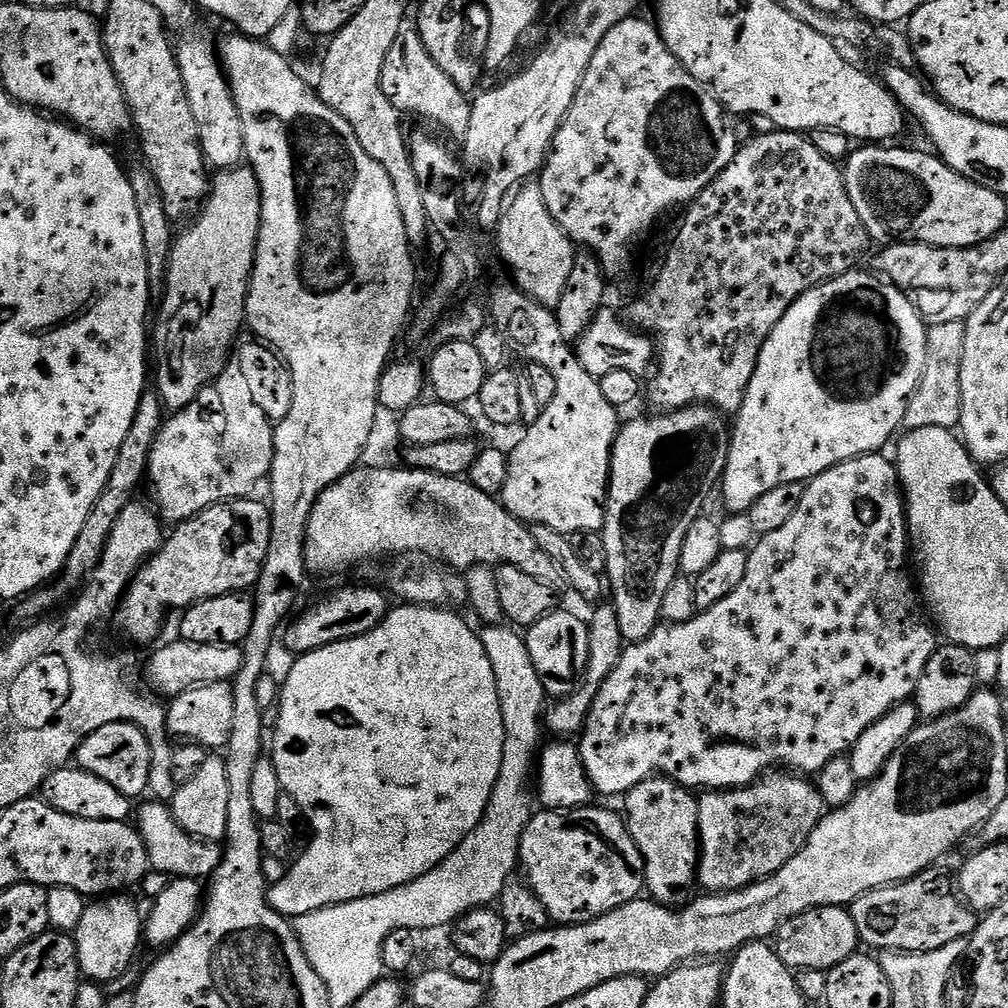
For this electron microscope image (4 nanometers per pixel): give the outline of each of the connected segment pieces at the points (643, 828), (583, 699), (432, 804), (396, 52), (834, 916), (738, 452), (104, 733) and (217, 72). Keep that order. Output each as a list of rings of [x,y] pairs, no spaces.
[[[661,774],[638,782],[638,786],[623,797],[622,803],[622,815],[630,830],[630,838],[634,838],[634,846],[638,846],[644,859],[647,895],[667,908],[679,909],[689,903],[692,887],[695,889],[698,884],[700,866],[700,801],[693,789],[684,788],[677,780]]]
[[[600,602],[595,605],[592,612],[592,620],[587,621],[588,637],[590,638],[590,652],[588,654],[588,665],[584,671],[584,679],[580,687],[575,688],[569,696],[557,699],[556,704],[547,709],[546,728],[556,738],[572,738],[583,729],[590,706],[606,678],[610,678],[610,670],[618,666],[618,658],[623,654],[626,641],[622,638],[622,629],[618,627],[618,614],[614,611],[611,603]]]
[[[407,602],[399,606],[401,608],[393,607],[382,623],[374,626],[374,630],[358,638],[334,642],[313,652],[297,655],[288,677],[282,680],[278,692],[280,713],[275,731],[270,736],[270,758],[274,762],[274,770],[278,770],[278,782],[282,782],[284,794],[298,802],[310,829],[304,860],[296,865],[293,863],[286,878],[268,889],[268,905],[285,918],[305,916],[314,910],[354,902],[358,898],[370,898],[398,886],[406,886],[406,882],[414,882],[414,878],[422,878],[422,874],[434,870],[434,866],[442,863],[479,826],[498,782],[504,749],[502,706],[498,702],[494,670],[490,667],[490,658],[486,658],[477,629],[472,629],[460,614],[446,608]]]
[[[415,27],[401,28],[398,38],[394,38],[394,46],[390,46],[390,54],[386,54],[386,66],[382,66],[382,91],[405,117],[421,116],[426,123],[441,128],[445,132],[443,133],[445,137],[453,136],[456,142],[463,141],[464,136],[470,130],[472,106],[469,93],[462,91],[446,74],[446,70],[442,70],[442,66],[438,66],[438,62],[430,58],[430,50],[426,50],[419,31]]]
[[[841,906],[811,908],[809,912],[786,921],[776,932],[774,947],[778,958],[782,958],[782,962],[788,968],[827,972],[829,968],[838,966],[838,962],[846,962],[846,958],[857,955],[861,942],[851,911]]]
[[[860,271],[847,272],[838,278],[827,280],[810,290],[806,290],[806,294],[798,297],[794,306],[790,306],[790,310],[786,310],[782,322],[778,322],[778,326],[774,326],[774,330],[766,338],[756,363],[754,378],[750,378],[750,386],[744,392],[744,401],[739,412],[735,413],[734,423],[730,428],[728,464],[724,468],[722,477],[724,504],[728,507],[729,513],[747,513],[748,508],[754,506],[754,502],[758,502],[758,498],[762,498],[762,494],[766,494],[766,490],[774,490],[774,486],[807,482],[842,462],[853,460],[859,456],[879,453],[887,446],[888,439],[892,435],[895,437],[901,431],[906,418],[906,406],[910,402],[918,382],[922,382],[922,370],[926,370],[926,334],[928,328],[920,316],[919,307],[914,303],[913,297],[909,293],[902,291],[895,284],[888,283],[879,275],[873,274],[871,276],[868,272]]]
[[[126,720],[94,730],[77,746],[74,757],[75,767],[86,770],[90,774],[98,774],[98,778],[110,782],[110,786],[122,790],[122,794],[130,798],[137,798],[136,796],[148,792],[151,761],[152,747],[144,729]]]
[[[188,36],[176,48],[176,61],[182,70],[190,110],[194,110],[194,122],[198,122],[198,138],[205,165],[212,170],[241,167],[246,160],[242,118],[228,86],[228,78],[220,66],[217,45],[211,44],[204,36]]]

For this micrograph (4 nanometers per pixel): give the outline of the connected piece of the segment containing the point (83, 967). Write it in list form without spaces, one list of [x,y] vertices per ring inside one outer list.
[[[112,894],[87,905],[75,930],[80,971],[95,983],[107,984],[106,982],[122,975],[131,964],[138,944],[142,942],[142,912],[140,916],[137,906],[127,896],[129,895]]]

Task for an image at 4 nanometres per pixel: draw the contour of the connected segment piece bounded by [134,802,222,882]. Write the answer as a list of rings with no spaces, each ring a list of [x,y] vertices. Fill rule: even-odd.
[[[164,802],[139,805],[134,816],[134,824],[148,851],[148,863],[153,869],[165,872],[168,878],[183,878],[186,880],[203,881],[216,873],[220,865],[222,848],[219,843],[197,840],[195,836],[186,834],[174,818],[171,807]]]

